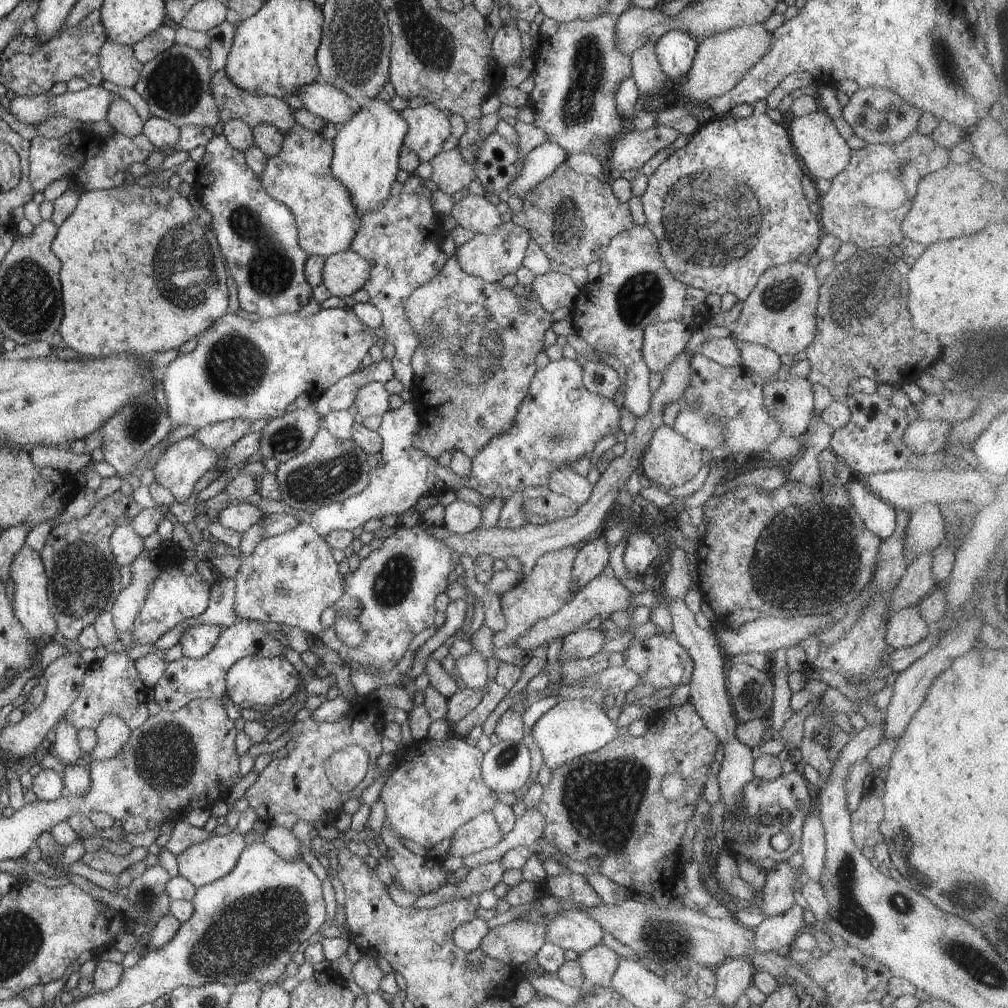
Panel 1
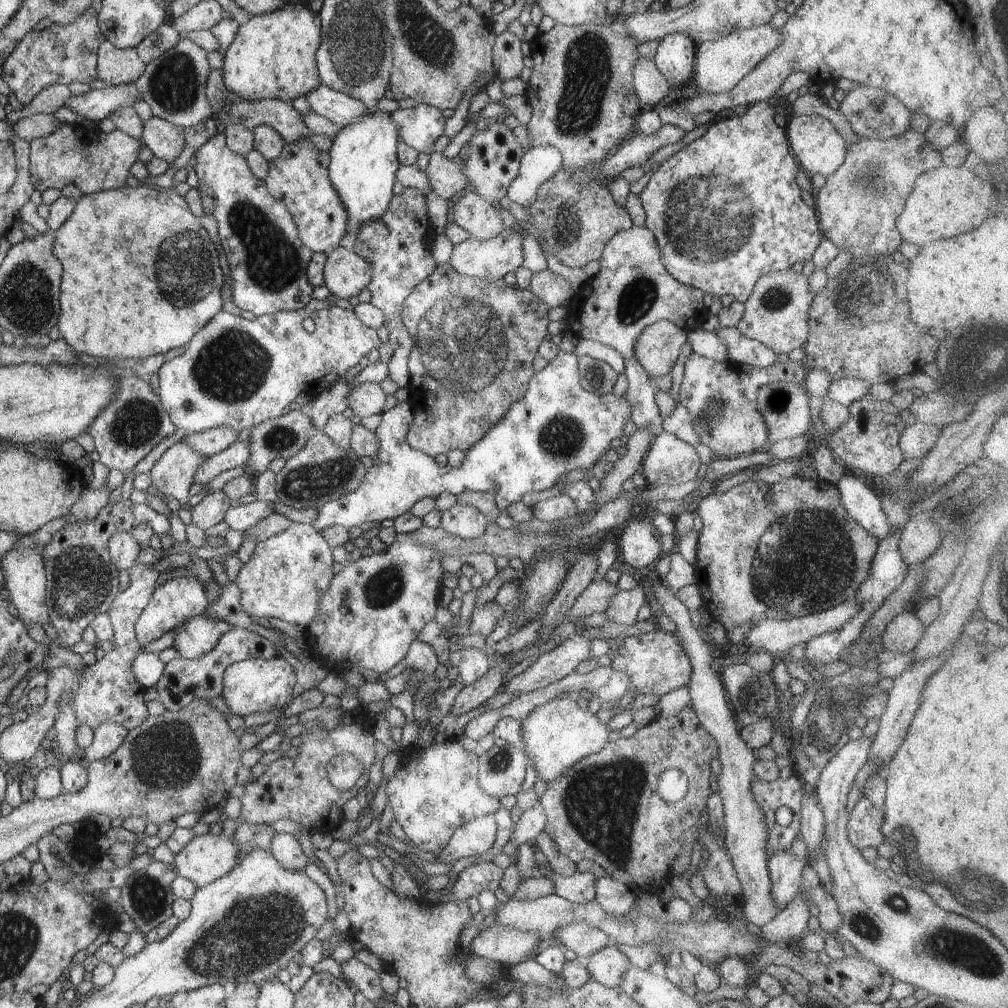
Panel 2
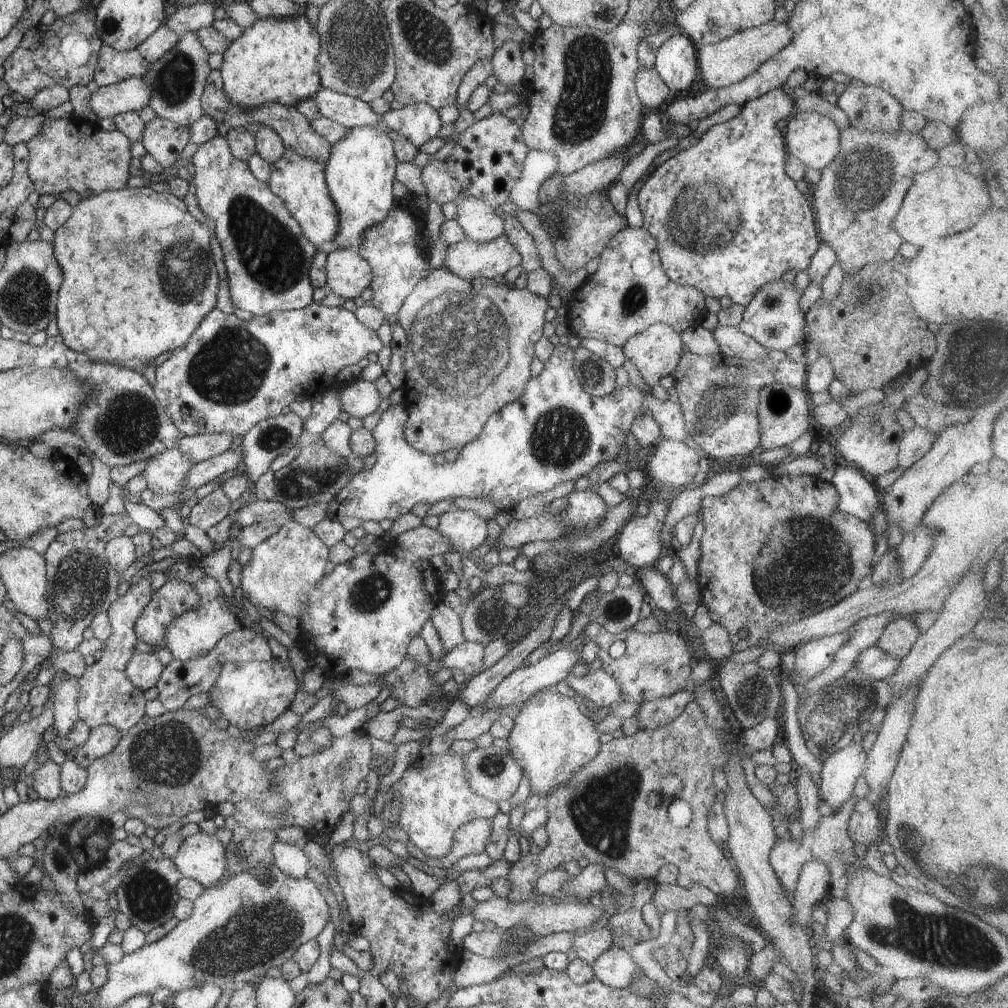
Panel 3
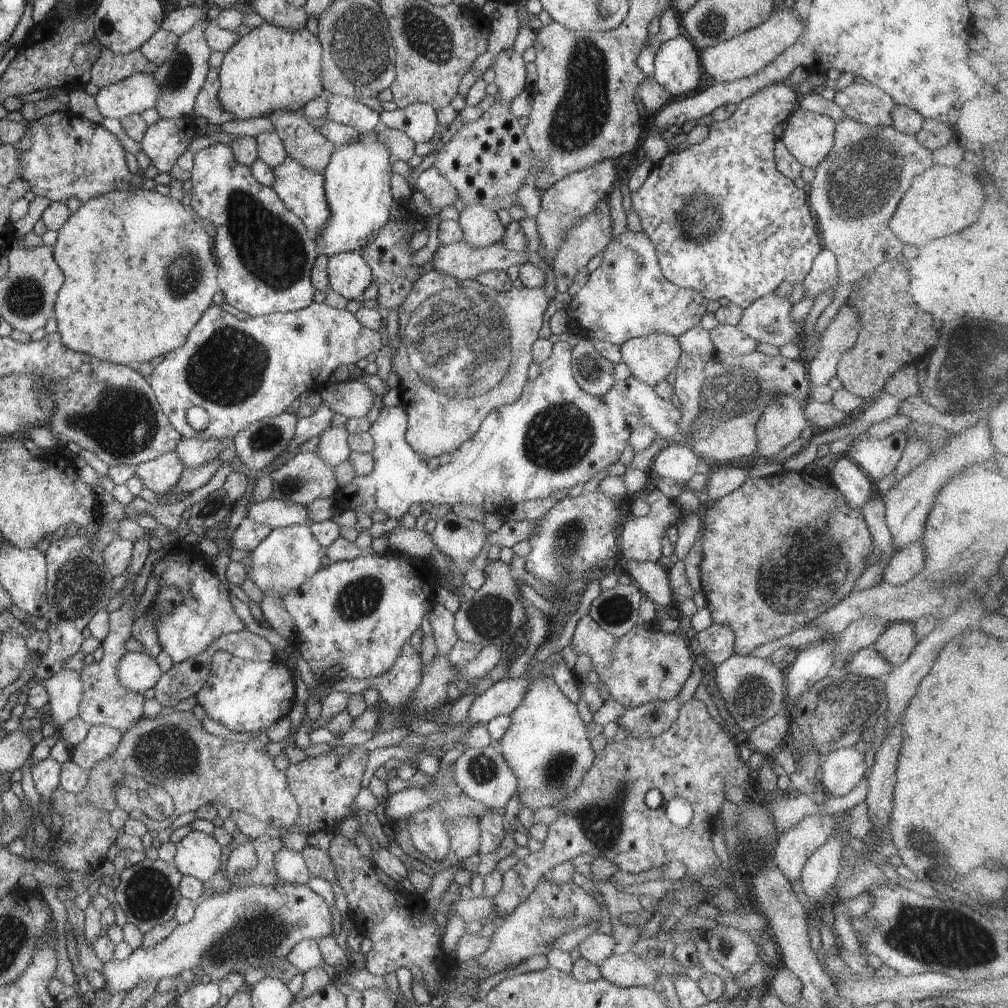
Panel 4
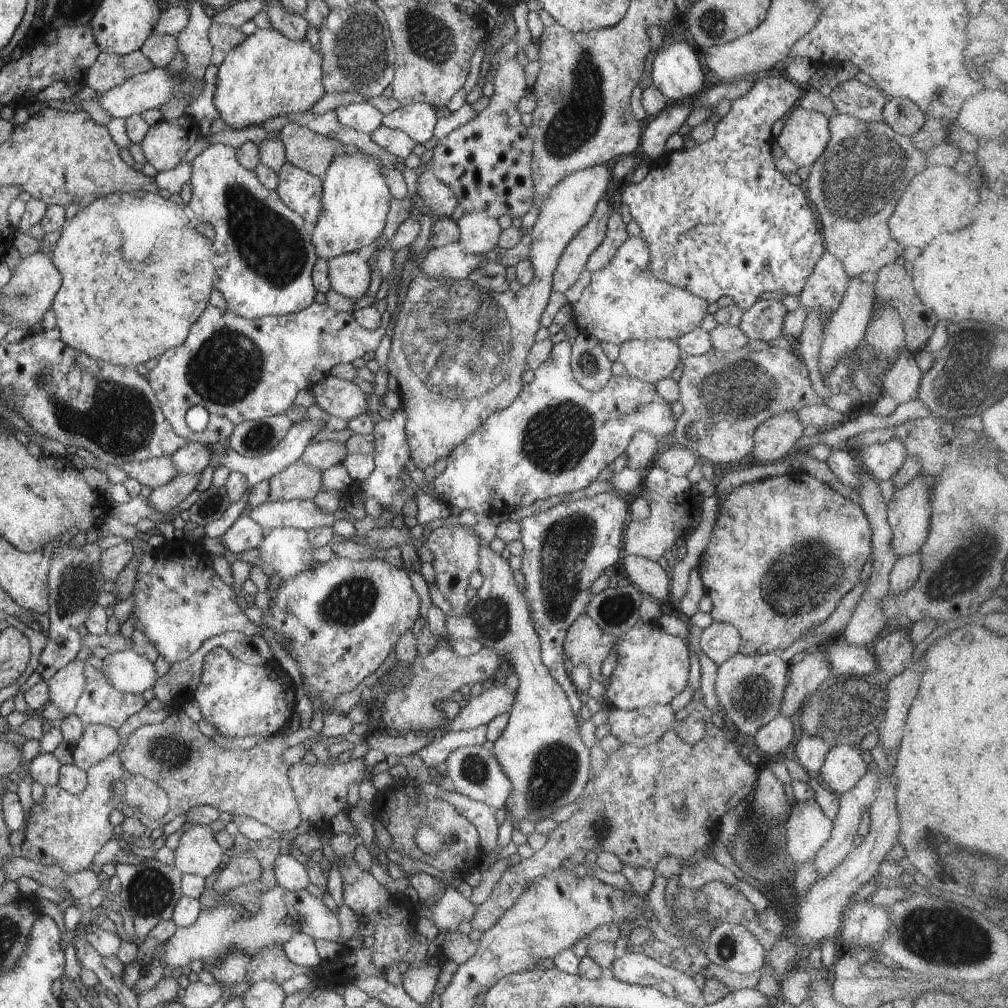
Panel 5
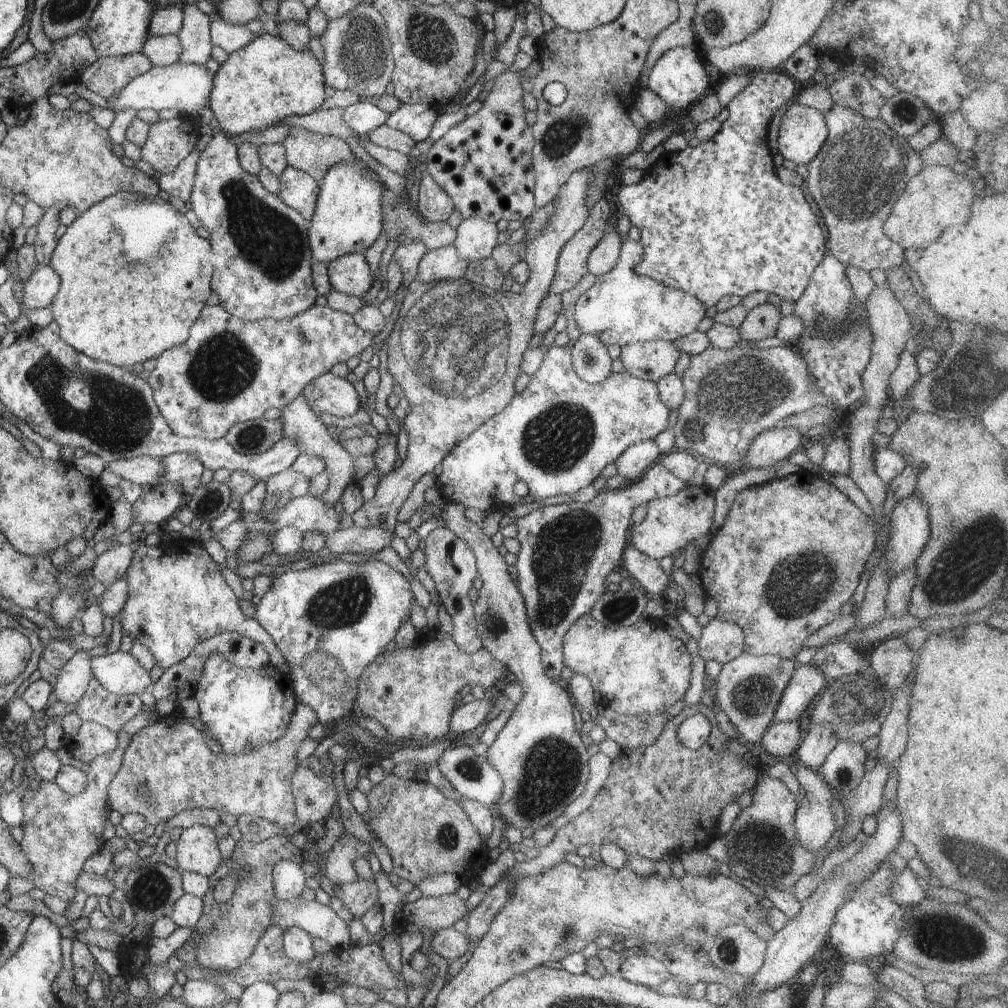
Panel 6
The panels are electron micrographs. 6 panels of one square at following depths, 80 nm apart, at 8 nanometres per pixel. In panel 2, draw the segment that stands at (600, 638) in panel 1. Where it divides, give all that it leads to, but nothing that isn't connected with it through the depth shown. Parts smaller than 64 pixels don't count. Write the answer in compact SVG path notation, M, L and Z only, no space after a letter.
M575 634L570 640L565 640L555 649L540 655L521 674L504 683L501 692L510 694L528 694L562 680L570 673L576 672L579 662L588 660L589 646L592 641Z

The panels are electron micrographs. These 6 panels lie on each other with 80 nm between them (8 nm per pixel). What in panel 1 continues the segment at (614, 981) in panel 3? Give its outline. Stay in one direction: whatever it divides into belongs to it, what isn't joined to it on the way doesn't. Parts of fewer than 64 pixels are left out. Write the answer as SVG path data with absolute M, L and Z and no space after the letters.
M596 945L580 956L582 972L586 983L592 987L610 987L621 956L606 945Z

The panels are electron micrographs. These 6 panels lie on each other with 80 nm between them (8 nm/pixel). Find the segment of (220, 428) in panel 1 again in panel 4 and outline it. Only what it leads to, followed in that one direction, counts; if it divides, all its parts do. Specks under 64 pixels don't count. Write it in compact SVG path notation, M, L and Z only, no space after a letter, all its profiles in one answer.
M183 439L175 453L186 469L195 469L218 459L218 454L227 443L228 441L222 442L218 439Z

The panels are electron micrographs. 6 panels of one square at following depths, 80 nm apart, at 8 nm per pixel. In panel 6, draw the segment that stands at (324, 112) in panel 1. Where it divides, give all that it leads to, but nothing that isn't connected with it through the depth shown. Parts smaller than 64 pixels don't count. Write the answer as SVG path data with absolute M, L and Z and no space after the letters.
M363 99L358 104L343 108L343 112L344 122L352 128L356 135L362 137L377 130L381 125L385 125L389 116L384 110L380 110L376 105Z

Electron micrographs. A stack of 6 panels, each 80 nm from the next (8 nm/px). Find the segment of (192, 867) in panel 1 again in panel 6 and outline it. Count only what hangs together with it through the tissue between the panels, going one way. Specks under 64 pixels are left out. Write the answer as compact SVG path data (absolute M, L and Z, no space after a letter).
M195 825L184 829L176 846L178 854L175 860L183 872L209 877L222 863L218 838L209 827Z

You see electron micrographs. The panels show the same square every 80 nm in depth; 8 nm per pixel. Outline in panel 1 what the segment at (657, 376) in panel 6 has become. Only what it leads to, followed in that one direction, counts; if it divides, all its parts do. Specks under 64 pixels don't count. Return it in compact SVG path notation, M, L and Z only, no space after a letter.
M658 321L643 330L642 356L651 373L662 374L684 351L692 329L680 321Z

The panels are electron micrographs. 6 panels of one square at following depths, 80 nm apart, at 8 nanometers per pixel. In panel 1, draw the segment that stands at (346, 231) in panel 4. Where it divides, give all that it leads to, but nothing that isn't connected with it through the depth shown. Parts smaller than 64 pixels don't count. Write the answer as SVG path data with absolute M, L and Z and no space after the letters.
M382 95L374 99L371 106L362 107L354 117L344 126L338 128L333 142L333 156L331 158L331 175L346 187L352 199L353 207L358 214L378 212L392 196L391 188L397 180L399 168L399 152L403 147L404 136L408 125L401 112L392 110L387 104L387 97Z

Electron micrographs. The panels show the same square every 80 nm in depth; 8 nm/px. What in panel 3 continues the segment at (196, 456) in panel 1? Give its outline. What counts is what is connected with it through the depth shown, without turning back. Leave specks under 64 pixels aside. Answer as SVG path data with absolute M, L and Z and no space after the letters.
M175 444L171 449L150 459L141 475L147 482L147 488L156 495L180 494L186 490L185 480L193 466L190 457Z

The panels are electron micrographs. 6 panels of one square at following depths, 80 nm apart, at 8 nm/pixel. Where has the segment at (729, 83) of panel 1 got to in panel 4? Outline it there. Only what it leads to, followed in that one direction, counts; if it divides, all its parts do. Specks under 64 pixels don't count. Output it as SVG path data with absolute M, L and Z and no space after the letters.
M782 3L756 28L747 30L727 41L699 51L704 75L716 83L729 83L745 76L755 75L766 68L786 48L791 47L805 31L805 22L795 13L795 8Z

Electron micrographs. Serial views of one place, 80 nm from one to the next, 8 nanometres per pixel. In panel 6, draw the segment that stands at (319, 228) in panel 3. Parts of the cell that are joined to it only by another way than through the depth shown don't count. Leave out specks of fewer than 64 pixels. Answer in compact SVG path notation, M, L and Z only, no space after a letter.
M288 166L279 177L280 193L277 195L289 208L296 210L305 220L311 221L316 212L320 183L310 174Z

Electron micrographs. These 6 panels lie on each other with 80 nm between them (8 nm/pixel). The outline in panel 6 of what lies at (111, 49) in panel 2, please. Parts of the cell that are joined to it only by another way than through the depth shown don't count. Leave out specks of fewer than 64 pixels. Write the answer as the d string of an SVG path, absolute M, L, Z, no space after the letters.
M143 53L122 57L102 56L80 74L79 81L93 94L110 100L132 78L152 68L152 62Z

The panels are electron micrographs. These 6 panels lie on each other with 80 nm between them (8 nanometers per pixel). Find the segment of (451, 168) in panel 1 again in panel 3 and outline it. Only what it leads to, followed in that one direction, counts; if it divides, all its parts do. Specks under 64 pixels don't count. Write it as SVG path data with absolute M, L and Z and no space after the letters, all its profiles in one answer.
M430 158L430 163L421 171L425 194L430 203L438 203L442 206L446 202L454 201L460 194L461 188L449 173L444 161Z

